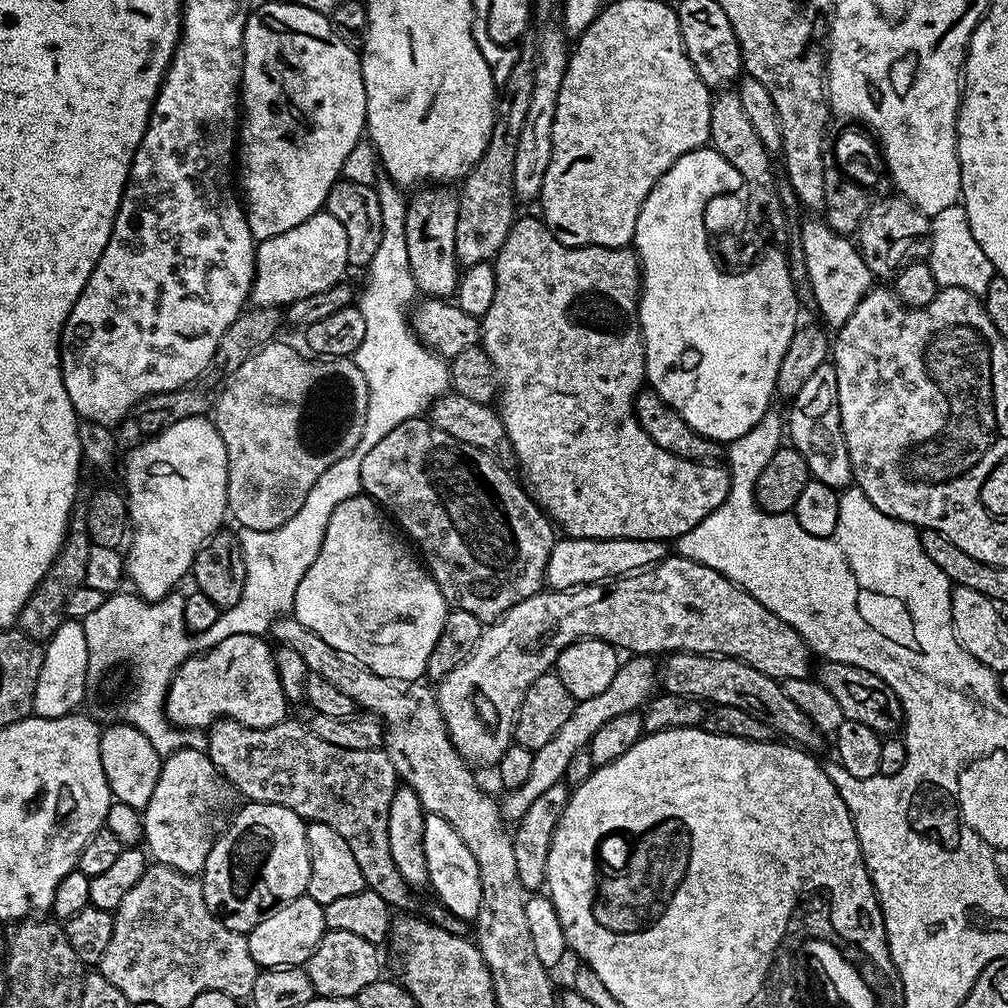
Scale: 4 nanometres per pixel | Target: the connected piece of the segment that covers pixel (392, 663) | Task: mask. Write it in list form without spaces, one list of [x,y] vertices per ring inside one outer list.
[[[370,496],[346,498],[346,502],[334,506],[318,558],[314,558],[310,570],[306,570],[302,582],[298,582],[294,619],[318,634],[322,642],[330,642],[334,650],[351,656],[374,674],[420,680],[427,673],[430,650],[434,650],[434,642],[438,642],[438,634],[442,634],[450,605],[442,598],[442,590],[438,590],[427,567],[422,566],[421,557],[411,547],[408,549],[399,535],[393,521]]]

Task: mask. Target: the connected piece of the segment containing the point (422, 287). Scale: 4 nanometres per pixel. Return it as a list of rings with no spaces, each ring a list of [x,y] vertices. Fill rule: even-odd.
[[[424,186],[416,197],[407,201],[406,214],[406,258],[410,258],[410,274],[416,283],[417,293],[428,298],[448,298],[455,293],[461,269],[456,259],[456,227],[460,201],[455,191],[448,186]]]

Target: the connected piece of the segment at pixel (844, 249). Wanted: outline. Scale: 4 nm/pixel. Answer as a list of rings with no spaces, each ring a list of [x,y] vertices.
[[[823,219],[808,220],[798,229],[806,270],[810,272],[810,286],[814,290],[816,312],[824,315],[825,325],[839,326],[854,314],[858,302],[873,287],[874,277],[866,262],[860,257],[859,247],[849,237],[839,236]]]

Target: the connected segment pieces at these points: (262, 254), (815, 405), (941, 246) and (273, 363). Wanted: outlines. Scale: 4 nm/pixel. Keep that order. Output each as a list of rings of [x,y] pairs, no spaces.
[[[327,210],[315,212],[302,226],[294,226],[294,230],[286,230],[286,234],[274,234],[274,238],[257,243],[251,303],[258,308],[283,309],[298,302],[298,298],[322,294],[322,290],[341,283],[345,279],[344,271],[349,268],[346,230],[342,230],[342,222]]]
[[[826,362],[818,366],[818,370],[806,378],[802,390],[791,397],[790,404],[792,409],[786,412],[786,432],[791,447],[797,448],[802,458],[806,458],[811,479],[821,480],[826,486],[837,490],[849,487],[853,483],[852,467],[838,410],[838,374],[832,363]]]
[[[957,202],[931,217],[929,236],[931,250],[926,262],[931,266],[931,273],[941,288],[965,289],[975,296],[983,297],[996,271],[993,263],[986,254],[982,254],[982,248],[974,239],[964,206]]]
[[[288,344],[264,345],[234,370],[216,400],[214,423],[218,434],[222,434],[228,459],[228,512],[240,528],[272,532],[290,522],[302,510],[302,502],[306,502],[314,482],[334,462],[346,458],[358,446],[358,438],[362,438],[368,387],[355,359],[304,356],[299,356]]]

